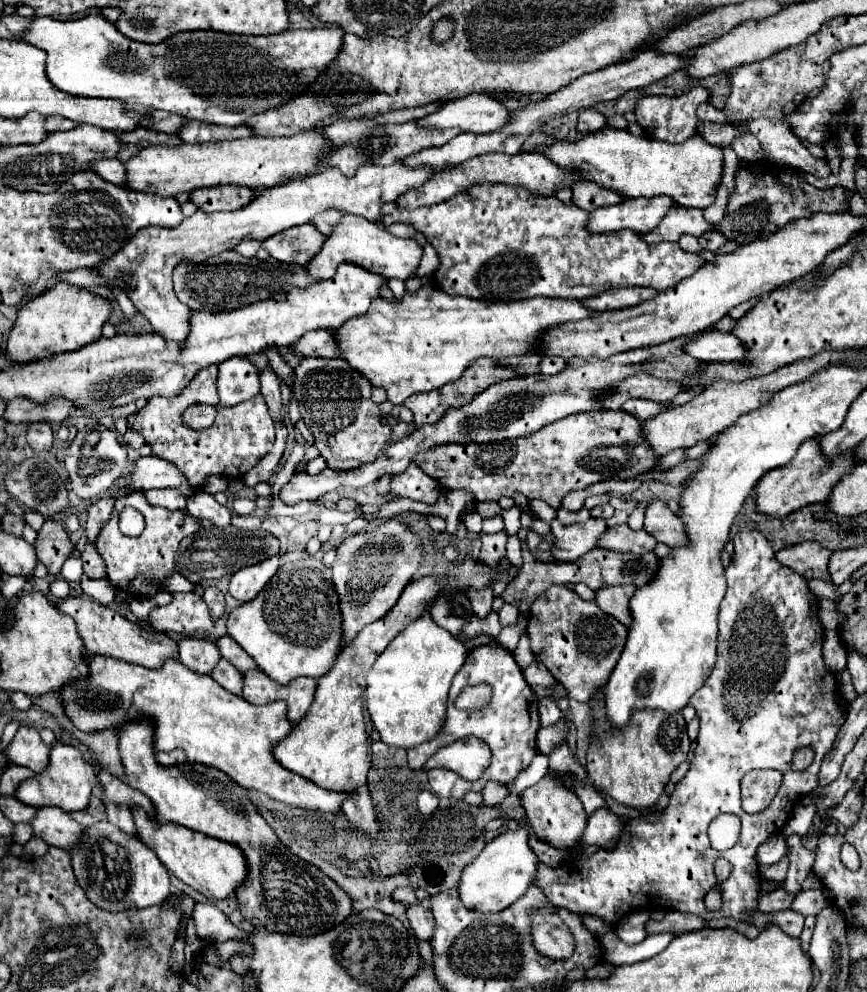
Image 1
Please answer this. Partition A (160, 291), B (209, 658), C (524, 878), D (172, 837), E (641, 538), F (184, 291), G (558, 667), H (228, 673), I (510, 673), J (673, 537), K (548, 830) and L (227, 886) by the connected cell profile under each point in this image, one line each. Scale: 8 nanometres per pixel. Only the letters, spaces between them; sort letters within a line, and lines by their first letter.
A
B
C
D L
E
F
G
H
I
J
K

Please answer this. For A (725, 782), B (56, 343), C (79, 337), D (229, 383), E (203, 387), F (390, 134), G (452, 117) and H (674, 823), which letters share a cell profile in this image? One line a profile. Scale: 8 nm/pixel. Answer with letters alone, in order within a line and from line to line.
A H
B C
D
E
F
G

